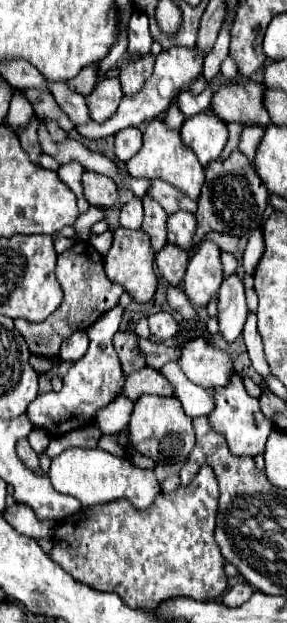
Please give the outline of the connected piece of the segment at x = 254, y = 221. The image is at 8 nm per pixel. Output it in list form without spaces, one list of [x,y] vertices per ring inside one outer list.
[[[233,151],[231,157],[225,161],[219,159],[209,163],[205,169],[205,185],[197,201],[199,209],[195,217],[199,227],[195,231],[195,243],[191,245],[189,257],[193,256],[195,249],[199,247],[199,241],[203,241],[209,231],[223,231],[235,237],[249,237],[253,229],[261,227],[267,201],[269,201],[267,187],[263,187],[263,181],[259,179],[251,161],[241,151]]]

